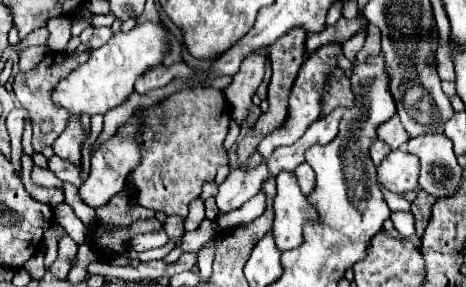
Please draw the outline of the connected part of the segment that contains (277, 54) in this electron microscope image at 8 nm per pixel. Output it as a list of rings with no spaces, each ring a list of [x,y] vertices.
[[[303,27],[291,29],[291,33],[285,33],[281,37],[281,41],[275,41],[275,45],[271,45],[271,49],[269,49],[269,59],[273,63],[273,77],[271,77],[271,83],[269,83],[269,99],[267,99],[269,101],[269,111],[263,113],[257,119],[257,123],[249,129],[249,133],[237,145],[237,157],[239,157],[239,167],[241,169],[247,167],[247,161],[255,153],[259,141],[263,141],[263,137],[267,137],[267,133],[271,133],[271,129],[279,129],[279,125],[283,125],[283,117],[287,117],[287,93],[291,93],[291,85],[295,83],[299,67],[303,65],[305,39],[307,39],[307,31]]]

